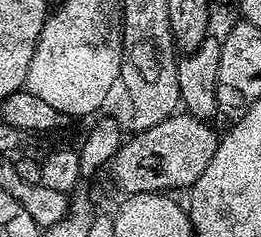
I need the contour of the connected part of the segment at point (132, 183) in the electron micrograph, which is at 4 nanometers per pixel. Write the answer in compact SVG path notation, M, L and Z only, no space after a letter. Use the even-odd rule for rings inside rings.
M174 113L151 128L136 130L119 146L119 152L109 164L111 179L124 196L153 194L155 192L175 193L178 187L189 189L205 173L205 165L213 161L221 135L211 128L206 119L198 119L186 113Z

